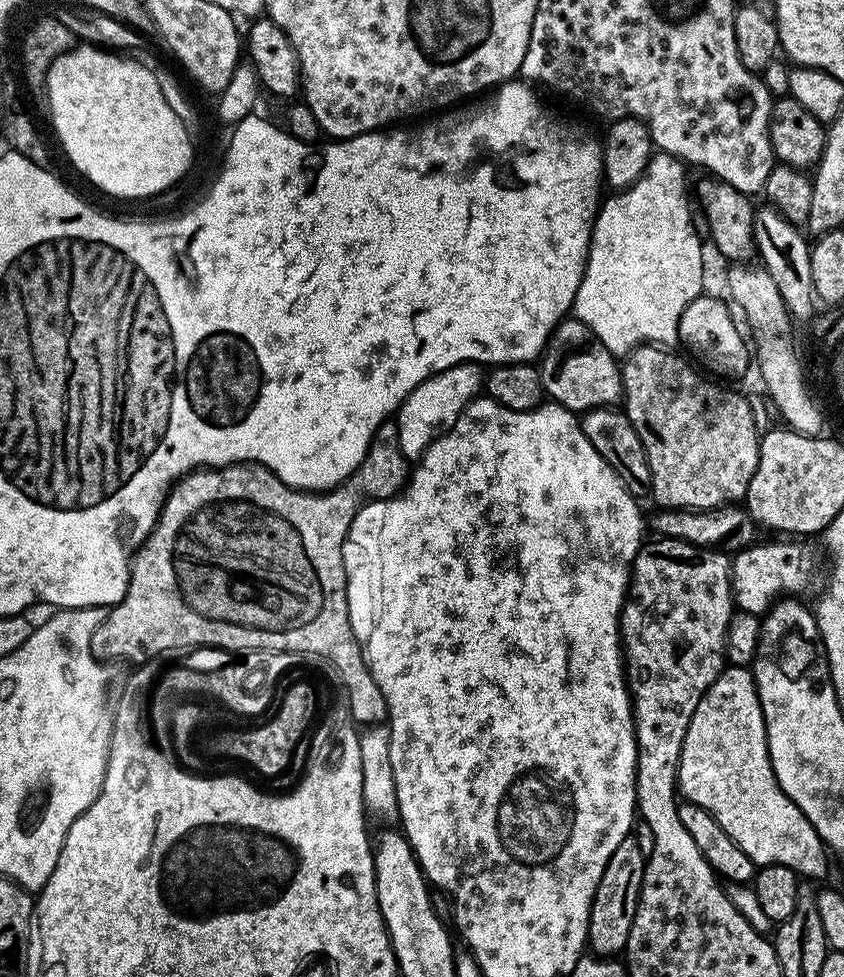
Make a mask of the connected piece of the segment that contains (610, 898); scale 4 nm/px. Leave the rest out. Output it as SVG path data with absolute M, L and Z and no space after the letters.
M630 834L622 842L618 842L618 850L614 850L614 854L610 854L610 862L606 862L606 866L602 870L598 890L592 899L587 947L595 955L601 958L616 958L627 949L630 926L634 922L636 903L640 893L641 871L640 847L635 835Z

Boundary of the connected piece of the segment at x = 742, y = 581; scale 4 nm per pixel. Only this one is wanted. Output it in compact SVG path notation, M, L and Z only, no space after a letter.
M784 538L781 544L753 543L747 548L739 549L731 557L732 561L732 599L735 607L741 612L749 612L763 617L781 597L808 598L808 595L819 593L826 580L826 572L820 569L820 556L808 545L808 542L797 542L792 538Z

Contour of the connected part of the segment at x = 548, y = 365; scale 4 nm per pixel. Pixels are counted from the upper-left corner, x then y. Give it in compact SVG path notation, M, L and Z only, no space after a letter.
M565 318L552 332L544 355L538 361L545 393L555 403L583 414L593 408L607 408L621 403L624 387L620 364L612 351L586 326L583 319Z

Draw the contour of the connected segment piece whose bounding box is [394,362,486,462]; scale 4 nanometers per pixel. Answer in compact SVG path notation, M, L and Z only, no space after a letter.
M469 362L435 372L404 399L404 405L400 407L394 419L398 426L400 452L405 460L419 461L427 448L432 445L432 441L443 432L448 432L454 426L454 422L458 422L465 408L481 395L486 376L483 371L480 373L480 368L479 363Z

